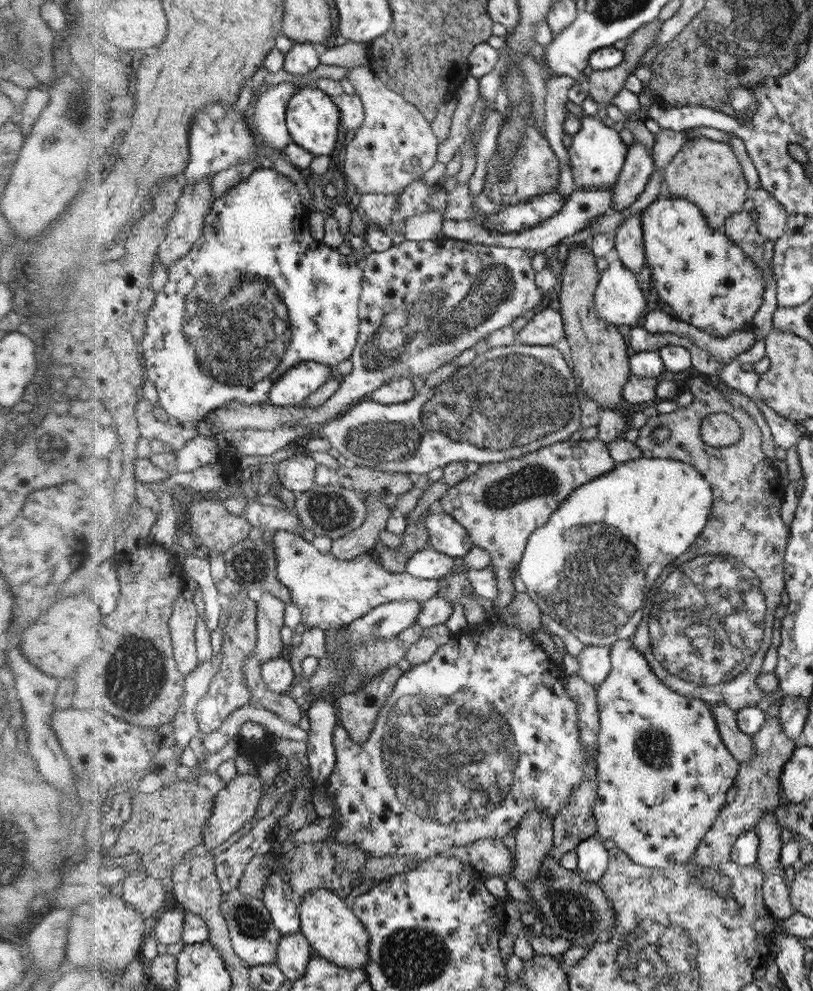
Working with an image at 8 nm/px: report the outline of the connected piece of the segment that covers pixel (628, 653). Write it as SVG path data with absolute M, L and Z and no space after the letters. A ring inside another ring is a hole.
M617 641L611 646L610 662L611 669L608 676L596 688L600 729L596 742L598 796L594 802L593 815L596 820L597 834L602 840L613 840L616 848L627 853L635 862L644 867L666 868L674 865L686 867L693 862L693 855L697 847L716 823L718 815L721 814L721 808L726 804L726 794L736 784L736 774L740 771L740 762L736 760L721 739L711 705L702 699L687 698L686 695L680 695L664 685L630 641Z

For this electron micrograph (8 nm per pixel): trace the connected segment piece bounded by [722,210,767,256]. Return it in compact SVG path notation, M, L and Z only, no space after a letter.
M744 210L730 215L722 232L729 236L730 240L739 246L746 256L756 254L767 240L759 233L757 222L750 217L748 211Z

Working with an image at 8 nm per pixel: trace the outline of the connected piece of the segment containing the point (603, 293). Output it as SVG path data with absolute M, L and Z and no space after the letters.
M620 260L613 261L608 268L602 271L601 284L598 291L594 294L594 310L598 318L606 324L614 326L637 327L640 316L646 307L646 299L637 282L637 274L627 269Z

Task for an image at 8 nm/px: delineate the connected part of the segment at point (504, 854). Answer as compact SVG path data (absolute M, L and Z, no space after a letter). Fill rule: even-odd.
M500 839L475 840L469 846L470 866L482 872L485 877L490 874L504 876L512 872L513 854Z

